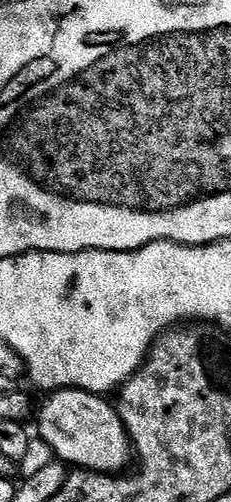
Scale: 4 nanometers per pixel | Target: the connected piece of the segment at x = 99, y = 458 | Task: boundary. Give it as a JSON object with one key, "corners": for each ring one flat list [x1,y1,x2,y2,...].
{"corners":[[66,389,55,391,48,396,45,404,35,411,37,419,36,434,53,450,54,456,60,462,73,469,99,471,102,473,121,473,131,463,131,440,125,431,123,421,117,415,117,408,108,398,92,395,89,391,74,391]]}

